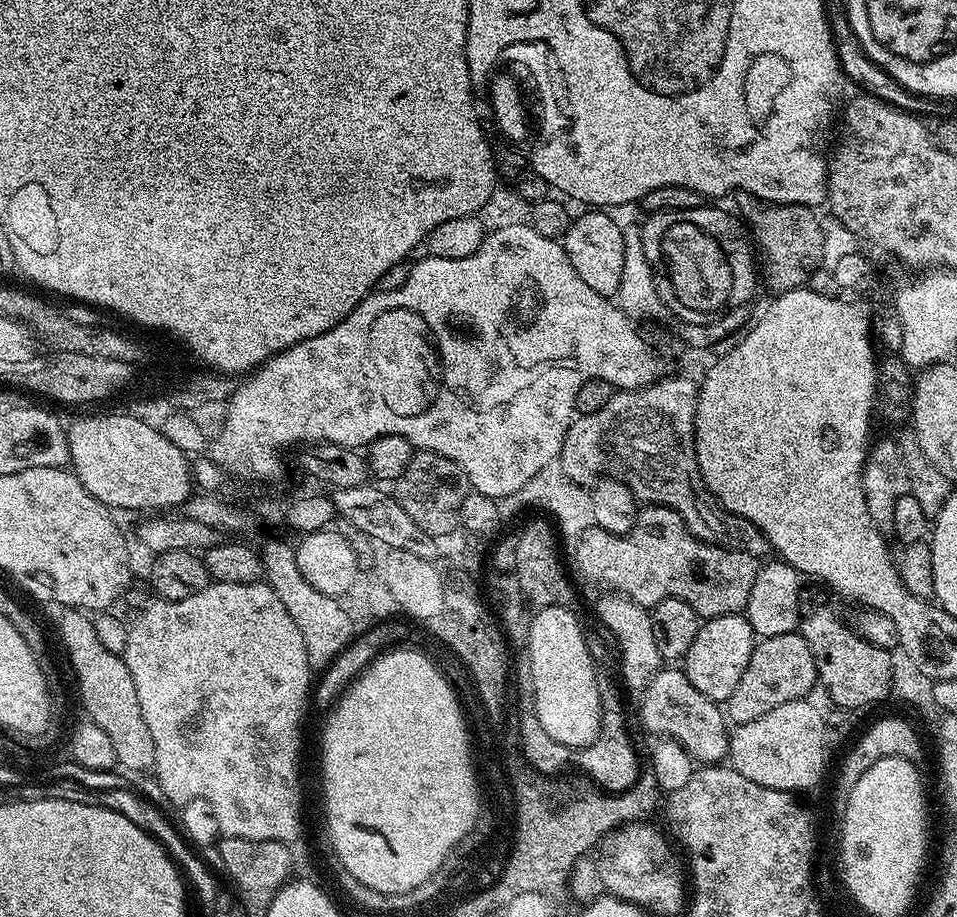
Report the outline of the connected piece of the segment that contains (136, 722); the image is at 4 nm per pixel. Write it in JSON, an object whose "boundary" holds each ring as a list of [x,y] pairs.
{"boundary":[[[68,610],[60,620],[60,644],[72,655],[71,671],[82,670],[84,679],[84,700],[89,700],[92,716],[100,719],[100,725],[106,726],[110,742],[113,743],[117,765],[125,768],[130,774],[147,773],[155,769],[154,738],[146,727],[146,718],[142,718],[142,706],[138,706],[138,690],[134,690],[134,678],[130,678],[130,670],[126,666],[123,655],[106,650],[102,642],[98,642],[98,634],[94,634],[93,617],[80,610]]]}

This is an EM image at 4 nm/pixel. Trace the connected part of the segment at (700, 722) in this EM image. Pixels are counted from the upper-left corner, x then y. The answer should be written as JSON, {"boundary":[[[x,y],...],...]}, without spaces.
{"boundary":[[[661,667],[659,674],[642,689],[641,696],[644,697],[640,700],[640,724],[653,732],[653,737],[678,742],[700,766],[719,764],[727,757],[730,728],[721,705],[706,698],[706,694],[698,694],[679,667]]]}

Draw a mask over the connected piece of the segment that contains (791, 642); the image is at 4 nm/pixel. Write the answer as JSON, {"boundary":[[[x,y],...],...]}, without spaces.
{"boundary":[[[799,631],[790,634],[778,634],[757,639],[754,650],[750,654],[750,662],[746,662],[746,670],[738,686],[734,686],[734,694],[726,702],[726,716],[733,725],[754,722],[754,718],[762,718],[774,706],[782,706],[782,702],[794,702],[803,700],[809,695],[808,691],[817,687],[816,667],[814,666],[814,654],[810,654],[810,646],[806,646],[806,638],[802,638]]]}

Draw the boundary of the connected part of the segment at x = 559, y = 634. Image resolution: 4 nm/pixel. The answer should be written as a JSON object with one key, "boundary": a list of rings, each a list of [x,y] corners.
{"boundary":[[[550,606],[539,609],[532,617],[528,635],[528,672],[532,675],[532,704],[536,707],[535,723],[561,749],[579,750],[598,739],[600,699],[594,662],[586,646],[584,624],[570,608]]]}

